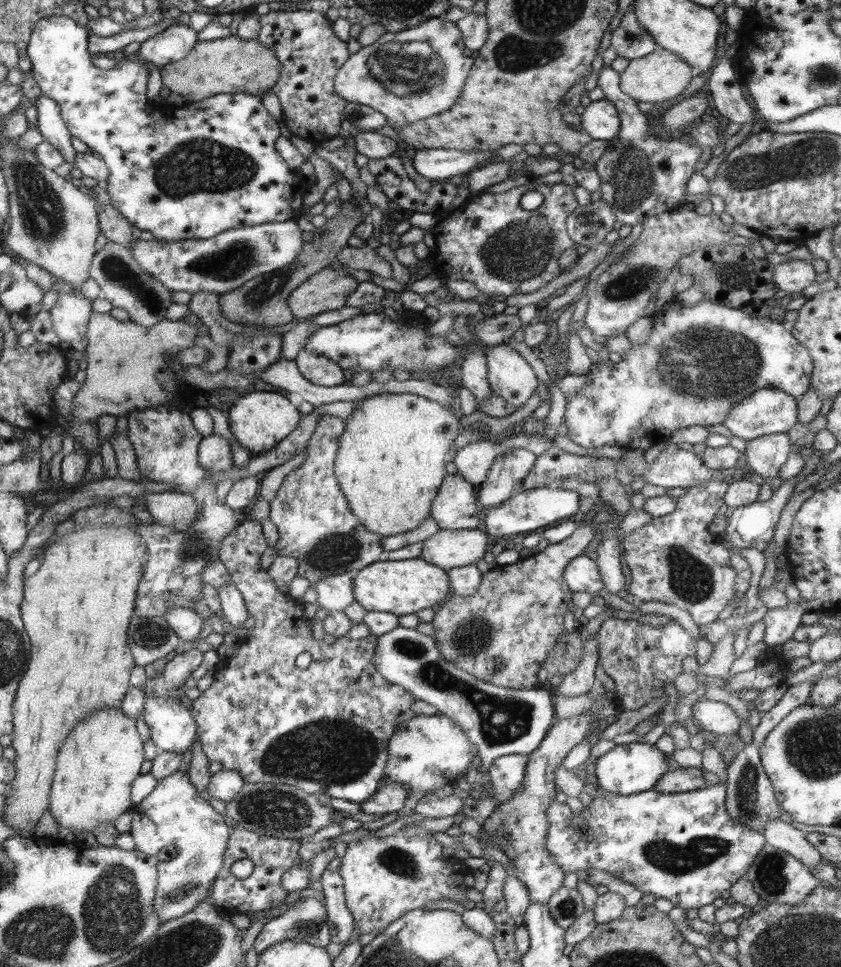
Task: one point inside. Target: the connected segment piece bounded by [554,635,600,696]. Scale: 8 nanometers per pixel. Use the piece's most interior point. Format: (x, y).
(580, 681)

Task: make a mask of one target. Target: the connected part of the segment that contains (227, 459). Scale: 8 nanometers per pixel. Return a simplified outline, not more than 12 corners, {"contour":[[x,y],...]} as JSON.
{"contour":[[213,433],[201,442],[210,473],[231,470],[230,442]]}

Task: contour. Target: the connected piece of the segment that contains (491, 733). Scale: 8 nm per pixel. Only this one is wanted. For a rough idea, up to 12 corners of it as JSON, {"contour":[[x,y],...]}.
{"contour":[[398,625],[376,669],[454,719],[482,766],[534,752],[555,710],[547,687],[484,682]]}

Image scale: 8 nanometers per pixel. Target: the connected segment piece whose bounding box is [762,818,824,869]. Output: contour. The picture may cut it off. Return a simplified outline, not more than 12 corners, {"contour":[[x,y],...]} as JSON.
{"contour":[[779,818],[762,834],[808,869],[824,861],[805,832]]}

